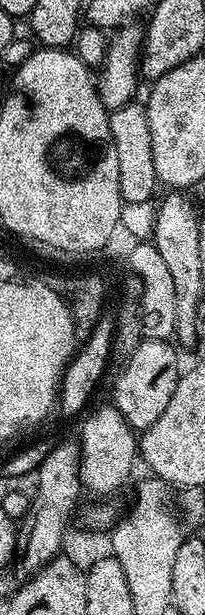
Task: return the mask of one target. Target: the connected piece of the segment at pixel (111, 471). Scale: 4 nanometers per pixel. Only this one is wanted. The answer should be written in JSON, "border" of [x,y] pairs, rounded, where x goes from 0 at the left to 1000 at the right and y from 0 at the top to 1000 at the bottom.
{"border":[[[551,660],[483,663],[468,670],[420,672],[424,685],[376,707],[385,725],[385,779],[400,792],[468,800],[468,808],[522,810],[639,774],[668,754],[668,702],[620,691],[590,667]]]}

